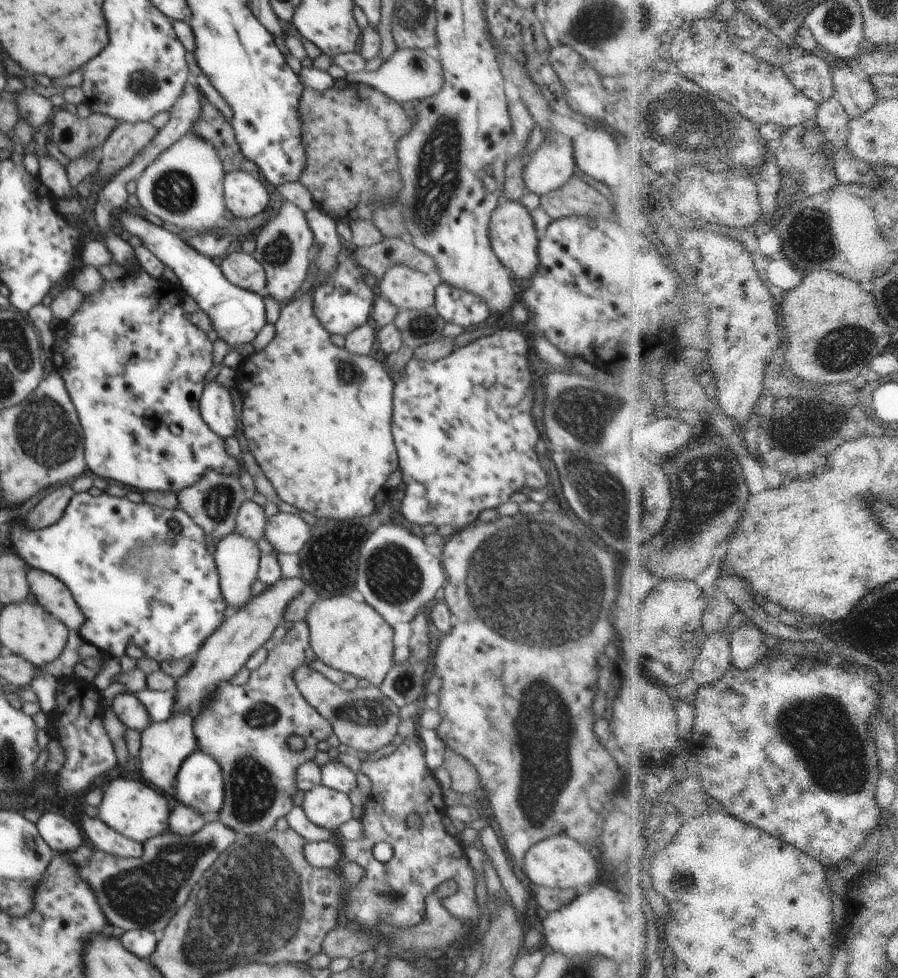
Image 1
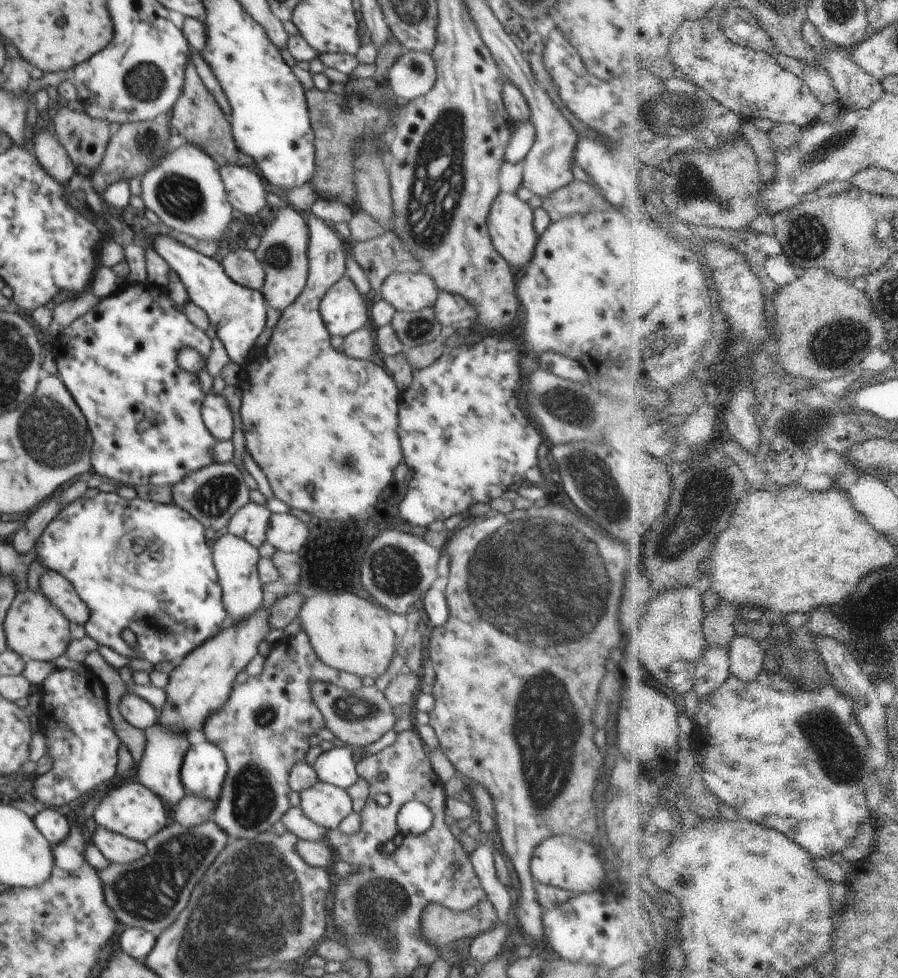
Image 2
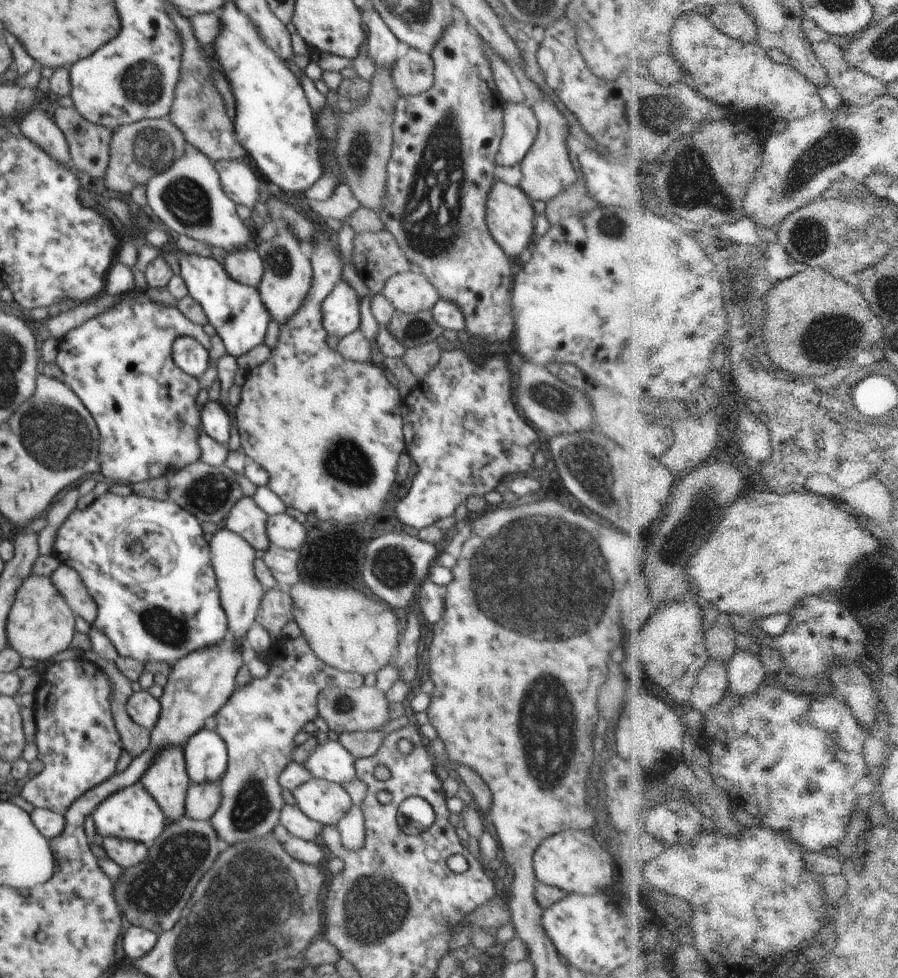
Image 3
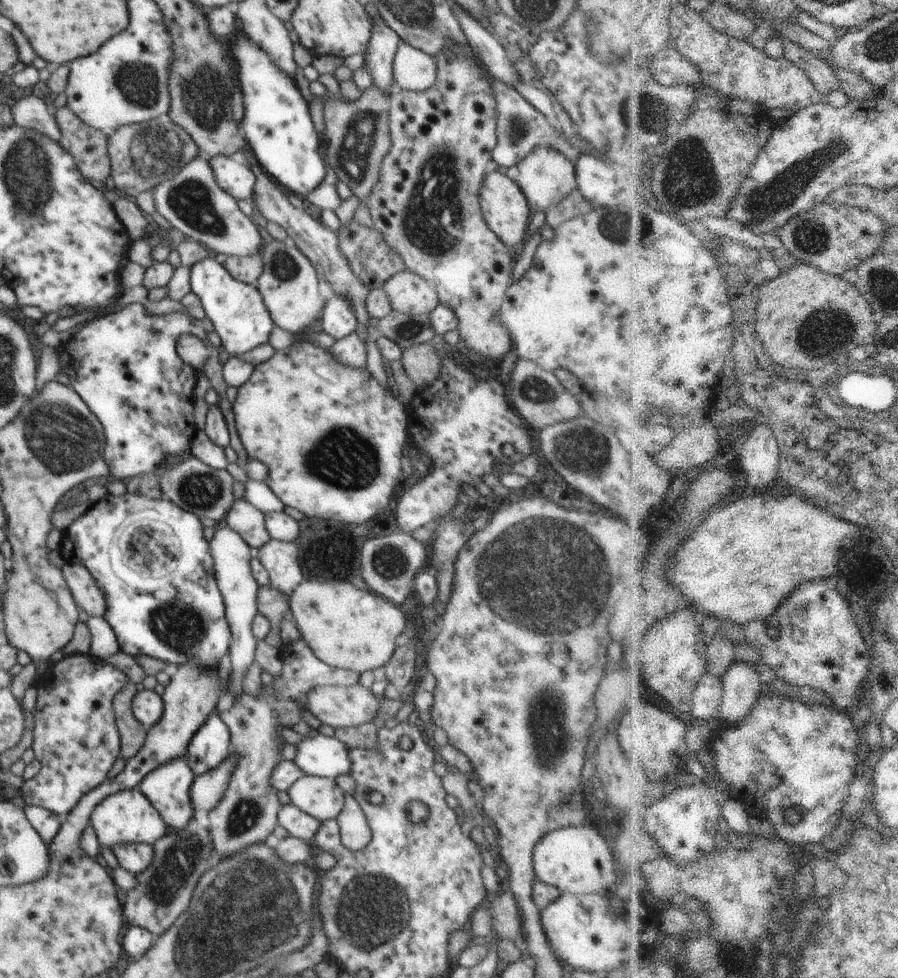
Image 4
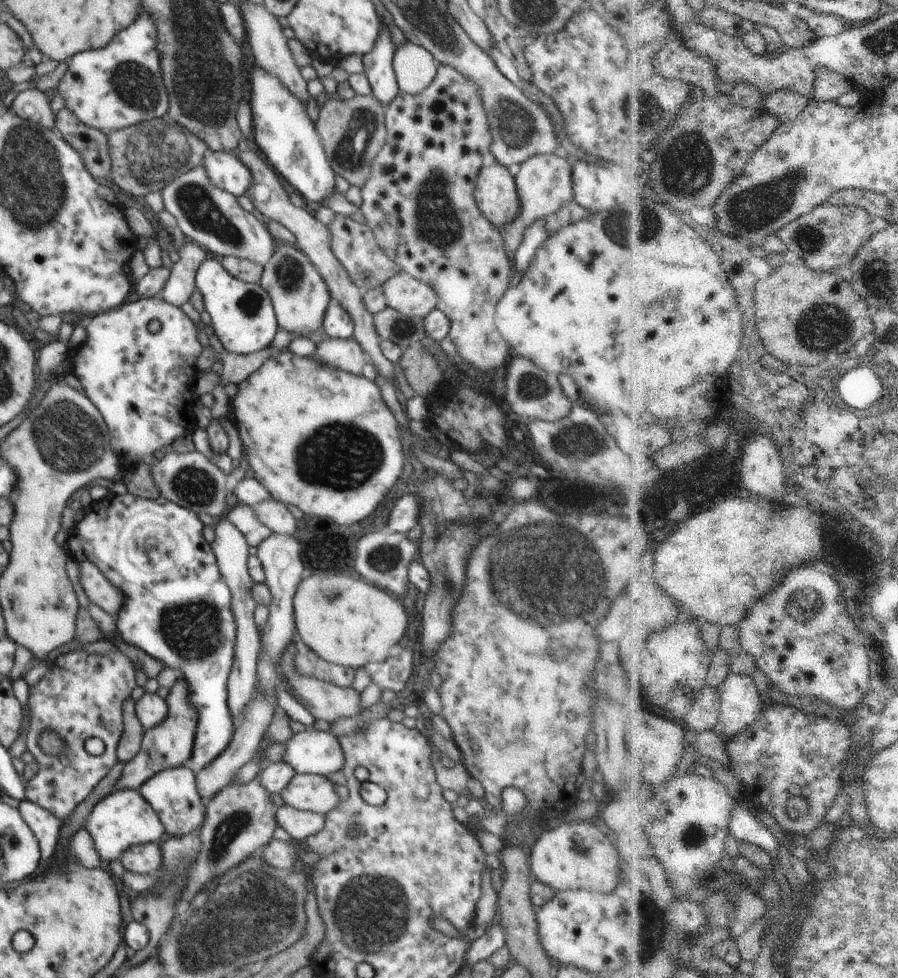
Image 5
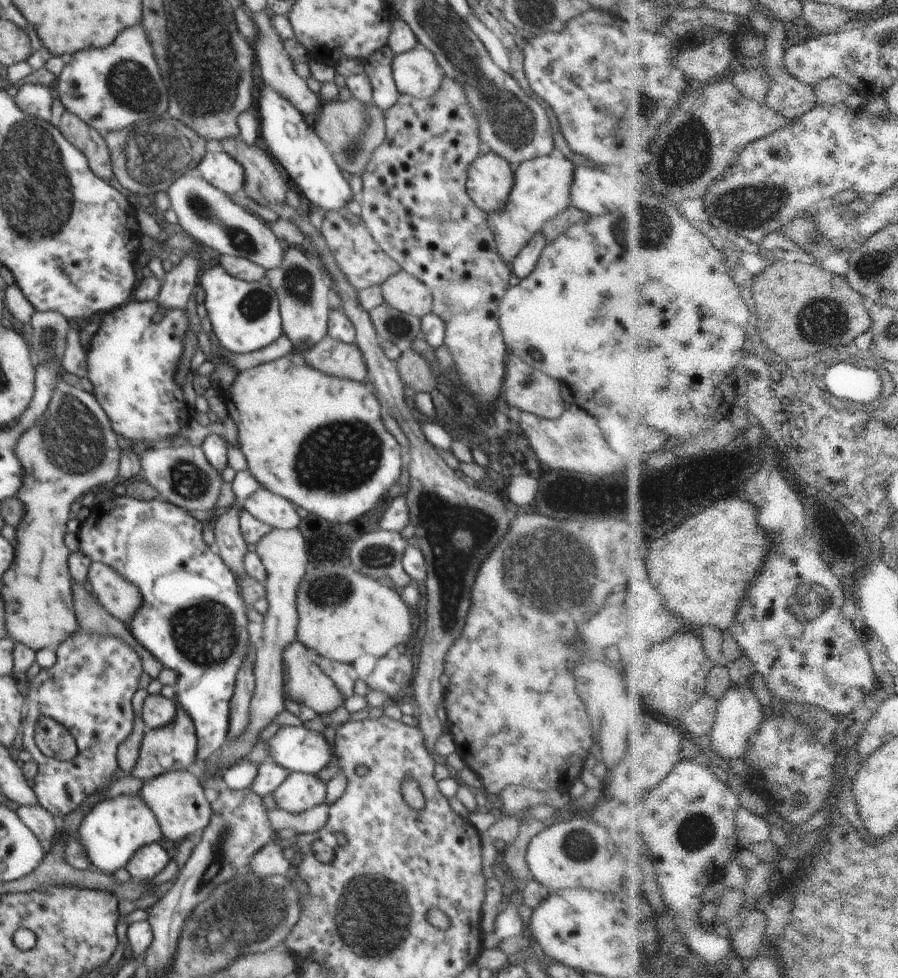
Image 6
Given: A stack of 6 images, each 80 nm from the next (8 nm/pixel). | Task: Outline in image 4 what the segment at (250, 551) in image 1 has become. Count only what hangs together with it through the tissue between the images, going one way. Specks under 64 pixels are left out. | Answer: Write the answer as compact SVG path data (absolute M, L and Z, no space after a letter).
M228 526L215 530L214 536L209 542L216 582L223 596L226 620L228 626L231 628L232 637L230 645L228 645L230 668L232 668L227 679L229 692L223 695L221 701L216 704L216 710L218 712L228 709L233 703L233 700L240 693L244 693L241 686L242 676L246 674L246 670L254 662L256 638L252 635L252 620L259 613L257 598L260 586L251 571L250 548L251 546L240 534Z

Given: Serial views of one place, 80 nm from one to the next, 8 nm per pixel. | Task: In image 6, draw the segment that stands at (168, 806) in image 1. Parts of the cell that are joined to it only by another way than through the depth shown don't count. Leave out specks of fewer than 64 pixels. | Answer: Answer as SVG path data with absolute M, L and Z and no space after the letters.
M121 794L114 798L102 799L96 803L93 810L82 820L76 837L85 846L85 851L94 868L100 869L102 872L113 873L115 870L124 867L140 847L158 843L163 837L163 832L158 819L154 816L150 807L143 801L140 794Z

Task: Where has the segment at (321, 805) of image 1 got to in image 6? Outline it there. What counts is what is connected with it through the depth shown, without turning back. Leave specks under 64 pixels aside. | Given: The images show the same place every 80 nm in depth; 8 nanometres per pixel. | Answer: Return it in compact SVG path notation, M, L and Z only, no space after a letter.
M294 771L272 795L280 810L295 816L324 803L326 785L316 775Z

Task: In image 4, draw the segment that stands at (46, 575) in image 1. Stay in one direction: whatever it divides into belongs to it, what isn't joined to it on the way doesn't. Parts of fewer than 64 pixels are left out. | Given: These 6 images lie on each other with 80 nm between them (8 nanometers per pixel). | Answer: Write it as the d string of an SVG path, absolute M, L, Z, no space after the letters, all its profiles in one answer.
M68 562L61 571L75 603L89 616L104 616L107 610L105 596L91 572L84 565L70 565Z

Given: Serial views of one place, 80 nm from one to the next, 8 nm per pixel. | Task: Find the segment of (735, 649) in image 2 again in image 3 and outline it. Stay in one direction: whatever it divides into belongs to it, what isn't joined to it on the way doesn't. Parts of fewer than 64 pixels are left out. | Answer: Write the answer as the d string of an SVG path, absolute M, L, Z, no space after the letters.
M737 649L729 665L730 690L743 697L754 694L767 677L765 662L752 650Z

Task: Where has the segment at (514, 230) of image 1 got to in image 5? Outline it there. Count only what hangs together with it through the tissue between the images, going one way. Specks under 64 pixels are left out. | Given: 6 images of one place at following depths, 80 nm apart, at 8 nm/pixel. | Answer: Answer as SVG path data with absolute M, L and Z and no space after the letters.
M498 162L479 170L473 195L481 213L497 229L511 223L519 215L521 204L515 177Z

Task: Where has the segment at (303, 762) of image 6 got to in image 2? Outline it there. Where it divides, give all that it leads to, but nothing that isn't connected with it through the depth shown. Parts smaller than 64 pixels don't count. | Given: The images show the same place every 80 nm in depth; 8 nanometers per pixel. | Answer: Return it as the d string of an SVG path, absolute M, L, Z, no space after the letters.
M328 745L324 749L312 765L317 770L319 780L346 790L359 778L350 747Z

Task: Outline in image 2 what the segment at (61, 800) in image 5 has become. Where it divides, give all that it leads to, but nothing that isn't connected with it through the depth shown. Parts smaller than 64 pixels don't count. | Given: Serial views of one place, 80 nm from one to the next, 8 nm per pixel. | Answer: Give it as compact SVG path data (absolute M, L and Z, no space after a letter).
M56 668L42 682L39 724L45 736L53 768L33 784L34 804L39 808L61 807L88 794L116 774L121 740L113 727L107 694L100 679L88 668L83 674Z

